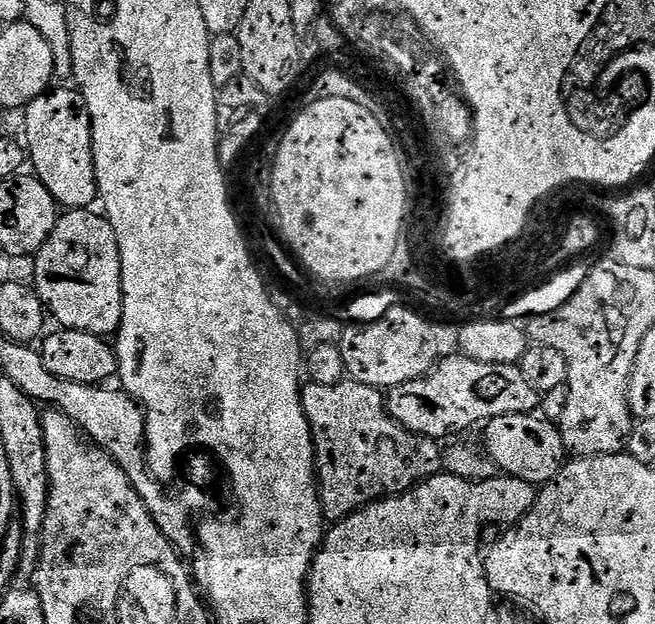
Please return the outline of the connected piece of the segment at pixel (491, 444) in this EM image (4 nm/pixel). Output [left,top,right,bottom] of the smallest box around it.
[483,412,566,486]

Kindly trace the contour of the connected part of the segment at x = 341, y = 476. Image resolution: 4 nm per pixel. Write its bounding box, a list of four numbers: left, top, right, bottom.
[304,378,441,506]

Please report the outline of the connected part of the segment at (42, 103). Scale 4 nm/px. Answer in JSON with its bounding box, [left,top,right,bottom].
[22,87,98,210]

